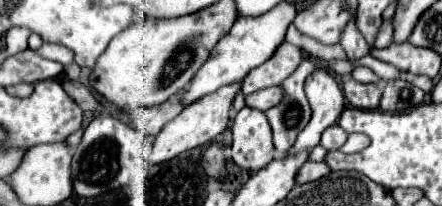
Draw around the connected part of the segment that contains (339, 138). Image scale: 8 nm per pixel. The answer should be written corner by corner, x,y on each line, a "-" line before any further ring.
337,123
331,125
331,127
327,127
327,129
323,131
323,135
321,135
321,145
323,145
327,151
339,149
345,141
347,141
347,133
345,133

